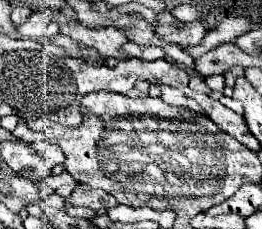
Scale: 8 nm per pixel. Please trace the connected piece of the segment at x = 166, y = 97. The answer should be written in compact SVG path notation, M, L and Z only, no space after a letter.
M155 83L159 89L161 89L161 99L169 105L177 105L177 107L187 107L191 111L197 111L197 113L203 113L203 109L193 101L193 99L187 99L179 89L175 87L167 87L163 83Z

